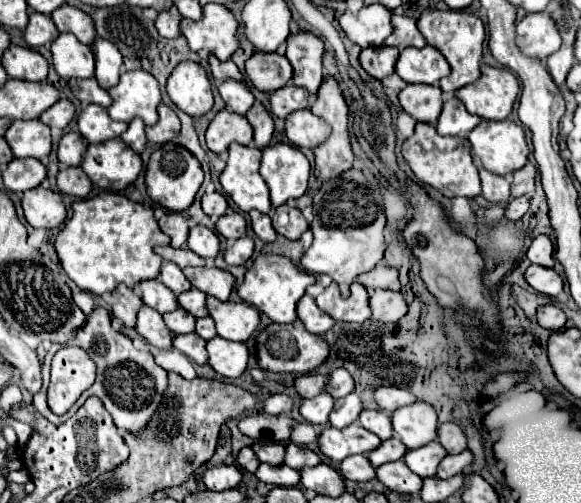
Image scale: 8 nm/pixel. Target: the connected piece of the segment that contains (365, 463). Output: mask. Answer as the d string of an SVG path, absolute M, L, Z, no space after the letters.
M354 455L354 457L346 457L340 463L340 473L346 479L352 481L370 481L376 477L376 469L370 465L366 455Z

